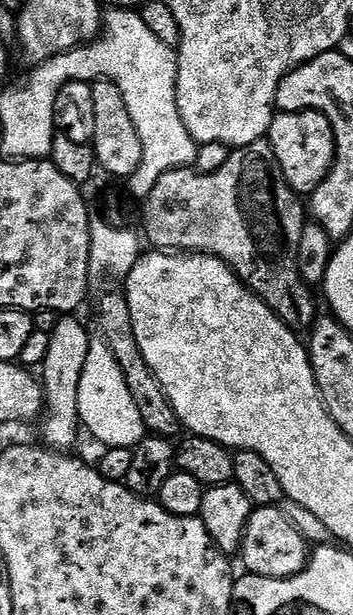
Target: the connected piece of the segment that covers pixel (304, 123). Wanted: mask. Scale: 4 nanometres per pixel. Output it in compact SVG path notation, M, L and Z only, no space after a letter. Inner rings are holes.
M284 111L272 118L269 142L277 157L287 186L296 193L315 191L335 165L335 134L319 111ZM304 191L304 192L303 192Z

